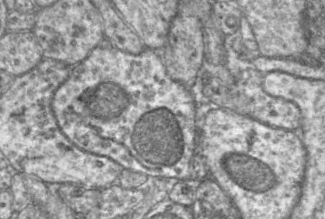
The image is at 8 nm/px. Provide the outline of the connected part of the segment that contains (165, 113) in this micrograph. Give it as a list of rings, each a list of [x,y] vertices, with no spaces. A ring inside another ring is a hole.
[[[104,38],[82,62],[71,67],[69,77],[55,91],[51,106],[60,130],[78,148],[95,155],[106,156],[124,169],[143,173],[150,179],[192,181],[192,158],[198,150],[195,100],[189,89],[168,76],[161,52],[145,48],[140,54],[133,55],[117,49]]]

